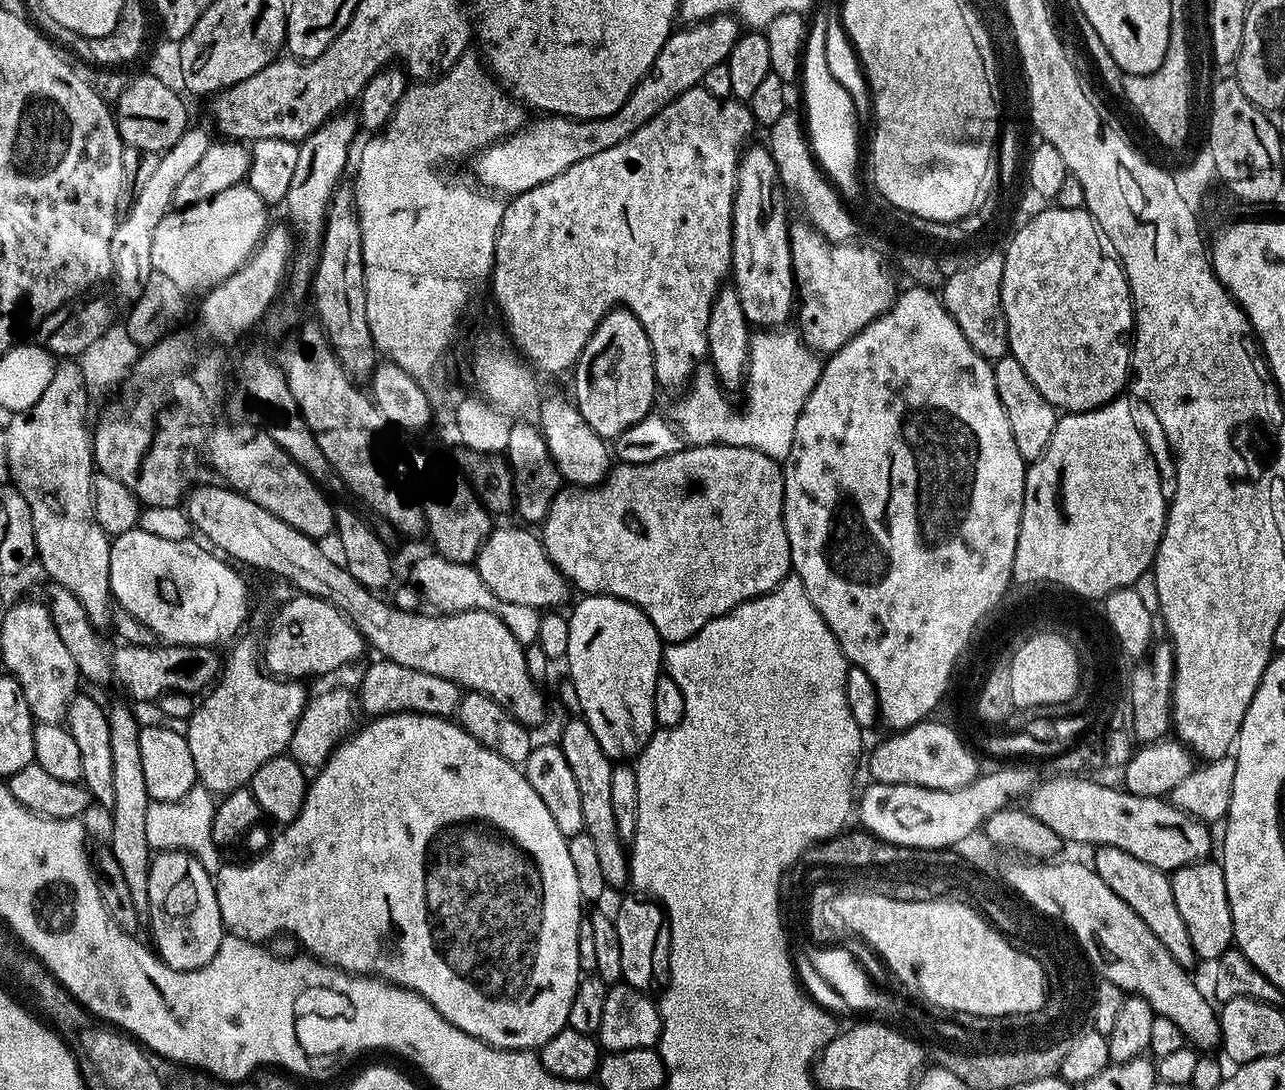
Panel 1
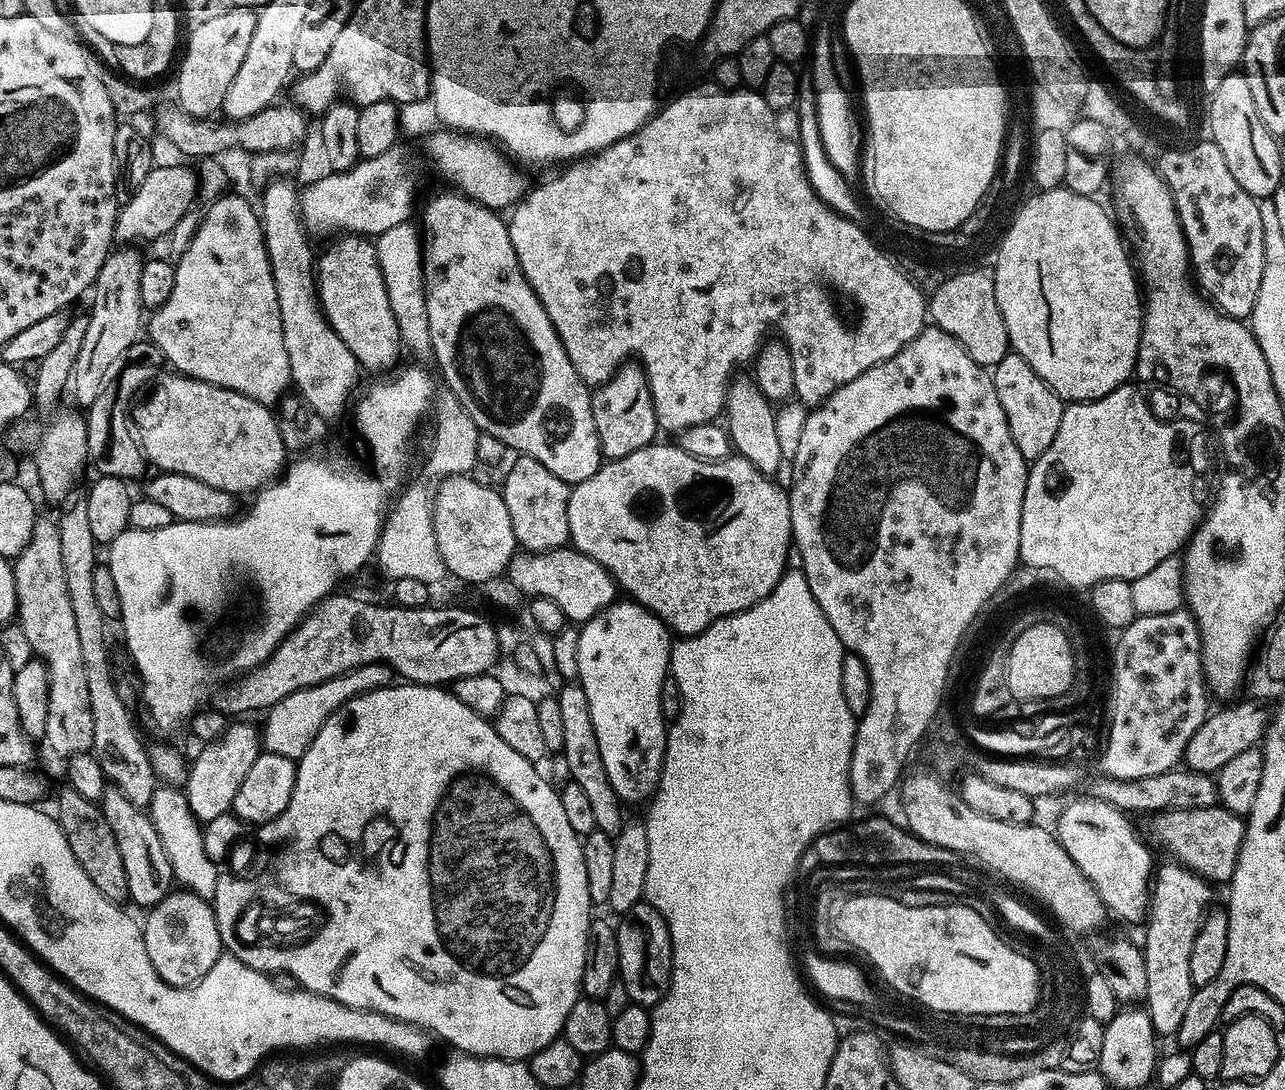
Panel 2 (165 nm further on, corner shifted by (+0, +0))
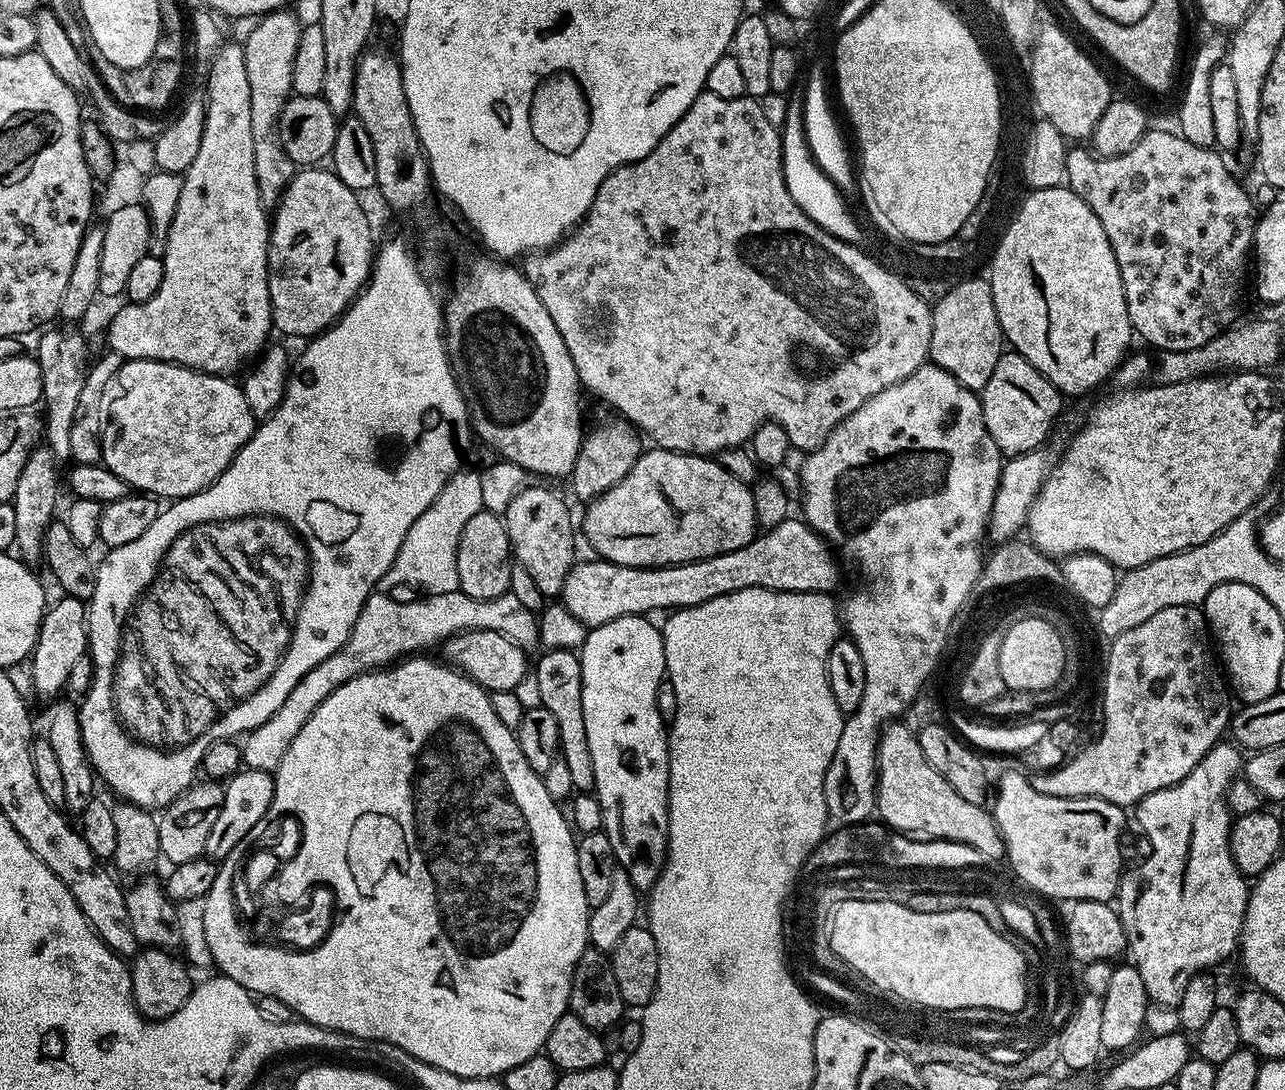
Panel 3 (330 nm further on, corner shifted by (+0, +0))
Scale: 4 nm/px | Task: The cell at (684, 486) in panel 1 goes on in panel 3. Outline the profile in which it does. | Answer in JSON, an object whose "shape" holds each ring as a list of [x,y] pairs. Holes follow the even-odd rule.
{"shape":[[[655,446],[649,447],[649,449],[649,452],[648,449],[641,451],[638,462],[634,462],[630,474],[626,474],[626,478],[622,478],[622,482],[618,482],[610,490],[603,492],[601,496],[596,497],[585,507],[588,509],[584,512],[584,536],[588,539],[589,546],[596,551],[593,553],[597,557],[631,568],[665,568],[671,564],[689,564],[695,560],[714,558],[718,554],[738,550],[750,543],[752,537],[757,535],[758,525],[754,514],[752,488],[736,478],[734,473],[728,472],[719,462],[707,456],[689,456],[687,452],[671,452]]]}

